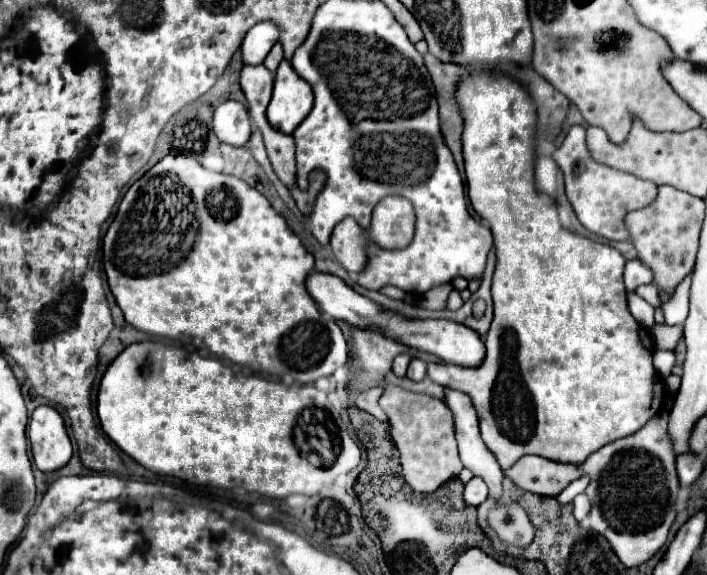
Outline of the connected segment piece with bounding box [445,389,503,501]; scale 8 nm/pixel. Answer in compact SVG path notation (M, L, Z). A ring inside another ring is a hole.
M445 389L445 403L453 411L453 417L455 417L455 433L457 433L459 457L463 465L475 477L481 477L483 481L487 481L489 495L495 501L499 501L503 471L497 459L491 457L491 453L487 451L487 445L481 439L479 423L477 423L477 415L475 415L471 399L467 399L467 395L461 391Z

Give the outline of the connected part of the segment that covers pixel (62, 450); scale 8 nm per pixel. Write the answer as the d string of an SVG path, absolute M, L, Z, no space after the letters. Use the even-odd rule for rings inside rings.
M41 405L33 411L31 423L29 423L29 441L31 441L31 453L33 453L33 461L41 471L55 471L59 467L63 467L69 459L71 459L71 441L67 439L67 429L65 429L65 421L59 415L57 409L49 407L49 405Z

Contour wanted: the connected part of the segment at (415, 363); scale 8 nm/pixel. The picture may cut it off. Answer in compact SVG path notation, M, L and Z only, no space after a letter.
M411 359L409 363L409 369L407 369L407 377L413 379L413 381L421 381L425 377L425 361L421 359Z

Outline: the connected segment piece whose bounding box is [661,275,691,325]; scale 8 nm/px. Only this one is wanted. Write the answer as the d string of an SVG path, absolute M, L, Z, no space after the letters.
M691 275L677 287L677 295L673 295L671 301L661 305L663 317L667 325L681 325L687 319L687 311L689 311L689 283Z

